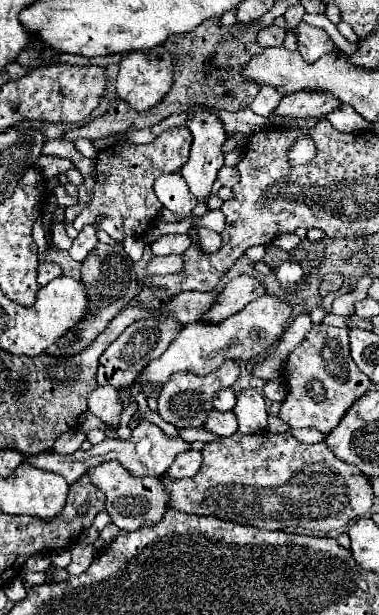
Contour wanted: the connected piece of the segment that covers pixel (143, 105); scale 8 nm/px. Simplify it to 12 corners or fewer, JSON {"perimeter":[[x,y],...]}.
{"perimeter":[[163,45],[119,63],[117,95],[135,111],[155,107],[171,89]]}

